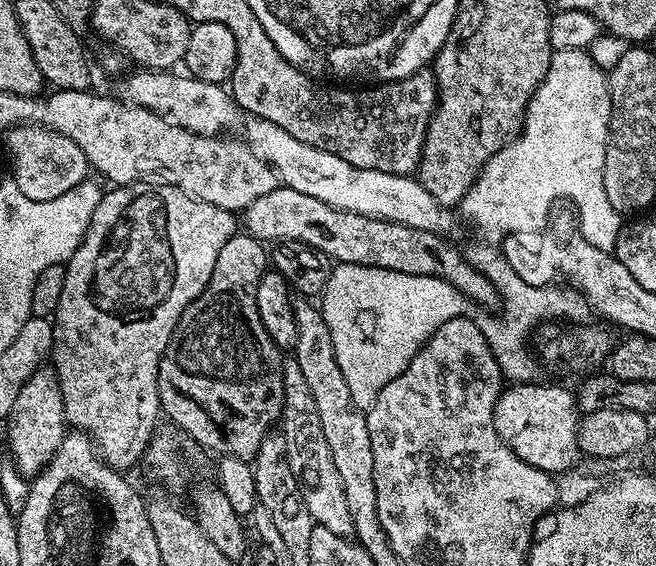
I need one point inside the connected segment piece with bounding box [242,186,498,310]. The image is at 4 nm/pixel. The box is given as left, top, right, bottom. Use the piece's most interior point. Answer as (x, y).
(346, 238)

